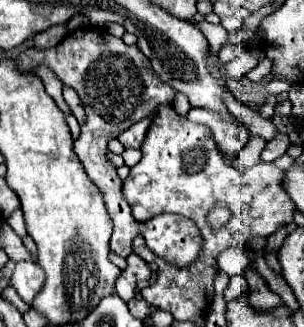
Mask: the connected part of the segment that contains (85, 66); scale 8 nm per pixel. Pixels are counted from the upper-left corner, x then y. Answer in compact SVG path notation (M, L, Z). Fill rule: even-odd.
M99 27L77 29L51 49L27 49L17 57L17 63L19 69L25 73L43 63L57 73L63 85L73 87L79 93L87 111L87 123L81 127L81 135L75 141L75 153L81 159L89 179L101 189L107 211L113 219L115 229L109 247L113 253L127 257L131 253L133 239L141 233L141 223L133 219L131 207L127 199L123 199L123 181L119 179L113 163L107 159L107 143L139 119L155 115L159 105L173 103L175 89L159 79L149 59L137 49L137 45L125 45L123 39L109 35L105 29Z

